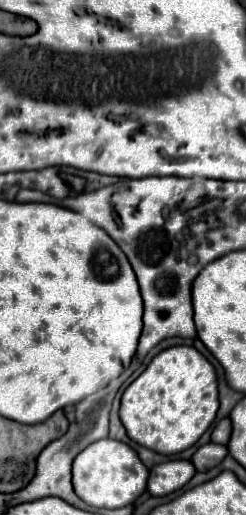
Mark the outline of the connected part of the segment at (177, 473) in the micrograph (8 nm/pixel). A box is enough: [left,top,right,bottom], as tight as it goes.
[148,460,194,496]

